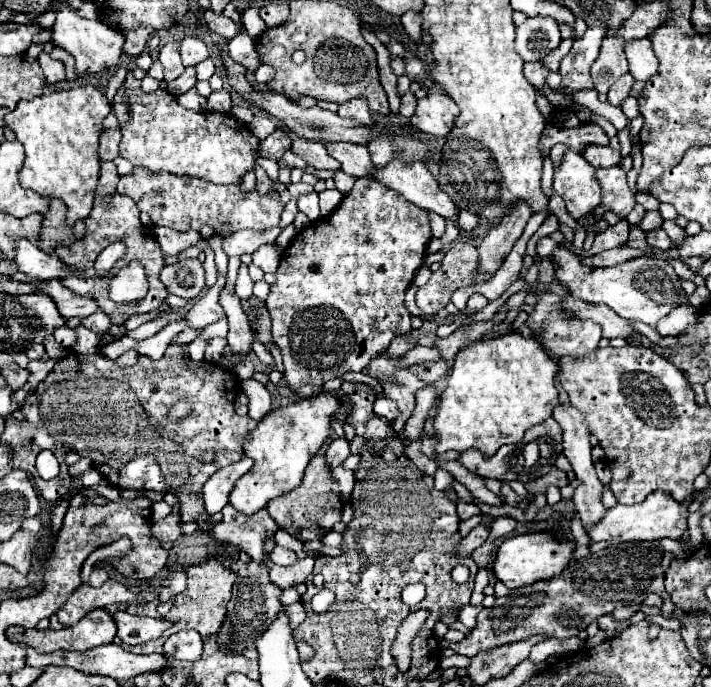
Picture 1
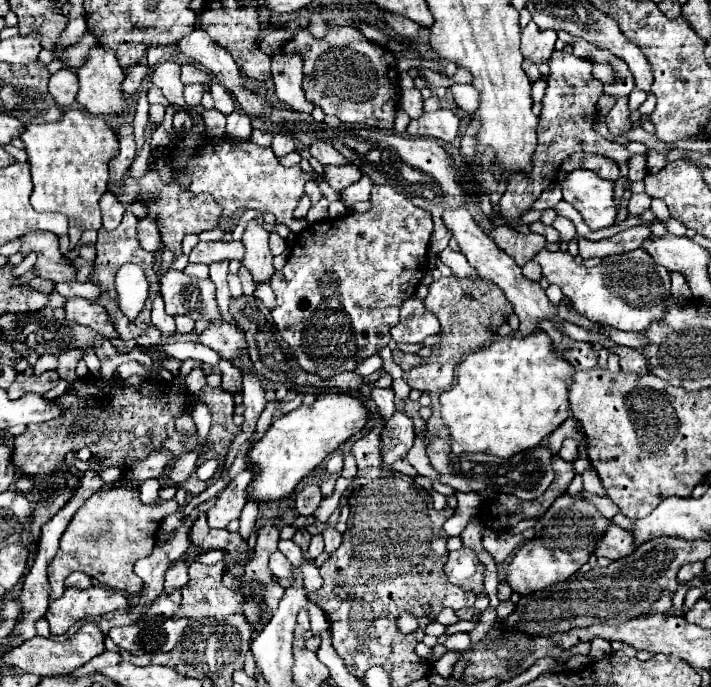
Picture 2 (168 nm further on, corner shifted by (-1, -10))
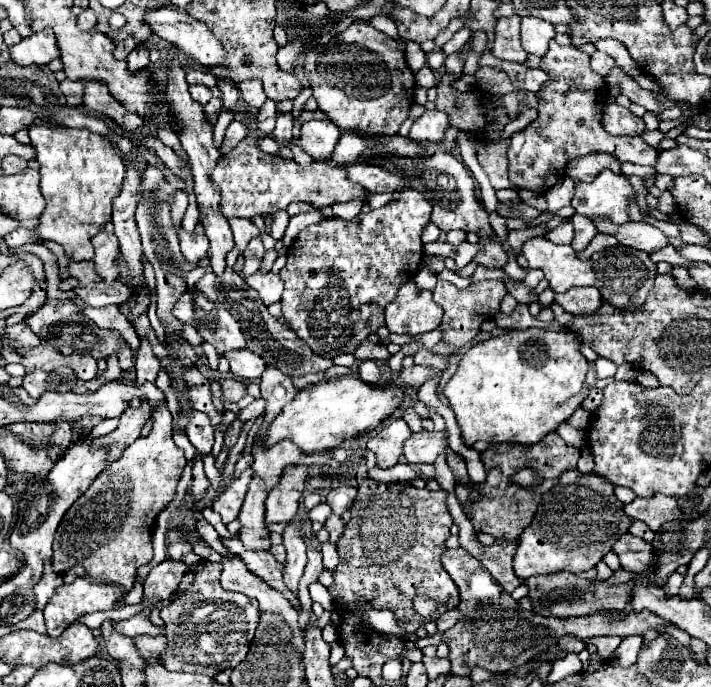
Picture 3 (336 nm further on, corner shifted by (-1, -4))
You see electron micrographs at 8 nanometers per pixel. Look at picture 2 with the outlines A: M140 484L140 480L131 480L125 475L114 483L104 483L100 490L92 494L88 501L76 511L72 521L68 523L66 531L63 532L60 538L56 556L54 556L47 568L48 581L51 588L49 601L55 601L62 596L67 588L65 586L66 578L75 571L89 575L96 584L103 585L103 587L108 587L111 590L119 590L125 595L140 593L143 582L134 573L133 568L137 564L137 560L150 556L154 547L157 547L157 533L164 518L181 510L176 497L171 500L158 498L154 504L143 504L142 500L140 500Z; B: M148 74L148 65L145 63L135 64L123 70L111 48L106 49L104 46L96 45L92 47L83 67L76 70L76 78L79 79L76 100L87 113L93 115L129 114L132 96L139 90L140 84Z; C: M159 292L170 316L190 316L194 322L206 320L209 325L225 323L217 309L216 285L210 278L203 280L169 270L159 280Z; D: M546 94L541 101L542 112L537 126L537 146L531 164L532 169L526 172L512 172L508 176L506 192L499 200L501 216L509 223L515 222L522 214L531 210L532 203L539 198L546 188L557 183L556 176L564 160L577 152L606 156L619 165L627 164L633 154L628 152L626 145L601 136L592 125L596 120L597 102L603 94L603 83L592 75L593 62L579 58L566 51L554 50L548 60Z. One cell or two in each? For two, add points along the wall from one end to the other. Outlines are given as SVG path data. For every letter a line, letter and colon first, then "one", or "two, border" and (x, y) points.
A: one
B: two, border (125, 70), (120, 87), (129, 102)
C: one
D: one

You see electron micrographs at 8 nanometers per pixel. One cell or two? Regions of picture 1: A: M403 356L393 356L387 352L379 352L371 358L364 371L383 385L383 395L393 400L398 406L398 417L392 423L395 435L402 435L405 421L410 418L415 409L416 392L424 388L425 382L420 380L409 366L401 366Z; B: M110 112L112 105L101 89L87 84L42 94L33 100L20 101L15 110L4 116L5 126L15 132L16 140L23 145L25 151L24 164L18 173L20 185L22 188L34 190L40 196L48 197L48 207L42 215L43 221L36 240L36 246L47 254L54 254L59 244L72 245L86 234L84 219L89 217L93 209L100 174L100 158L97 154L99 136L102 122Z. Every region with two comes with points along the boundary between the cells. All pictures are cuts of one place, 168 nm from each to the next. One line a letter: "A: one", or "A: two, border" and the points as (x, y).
A: one
B: two, border (48, 197), (58, 197), (65, 204), (65, 220), (68, 224), (83, 220)

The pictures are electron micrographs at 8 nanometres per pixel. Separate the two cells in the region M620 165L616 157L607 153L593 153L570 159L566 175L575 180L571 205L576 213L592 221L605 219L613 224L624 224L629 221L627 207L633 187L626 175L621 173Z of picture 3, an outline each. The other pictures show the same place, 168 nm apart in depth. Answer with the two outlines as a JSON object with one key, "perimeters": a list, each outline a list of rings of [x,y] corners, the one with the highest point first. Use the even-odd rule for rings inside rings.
{"perimeters":[[[[593,153],[570,159],[566,175],[575,181],[592,181],[604,169],[612,170],[615,174],[621,173],[621,163],[616,157],[607,153]]],[[[604,169],[595,176],[592,181],[575,181],[571,205],[579,215],[597,221],[599,219],[609,220],[613,224],[624,224],[629,221],[627,210],[629,197],[633,194],[633,187],[626,175],[615,174],[612,170]]]]}

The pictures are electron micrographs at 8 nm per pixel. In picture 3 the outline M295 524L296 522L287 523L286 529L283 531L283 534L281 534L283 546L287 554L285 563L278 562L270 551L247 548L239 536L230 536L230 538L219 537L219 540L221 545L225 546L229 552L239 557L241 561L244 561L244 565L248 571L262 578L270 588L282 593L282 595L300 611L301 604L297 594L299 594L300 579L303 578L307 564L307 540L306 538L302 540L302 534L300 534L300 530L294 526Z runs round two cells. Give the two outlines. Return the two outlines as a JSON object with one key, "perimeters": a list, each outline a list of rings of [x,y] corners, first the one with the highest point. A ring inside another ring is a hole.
{"perimeters":[[[[296,522],[287,523],[283,531],[283,546],[287,558],[284,563],[283,581],[288,590],[299,594],[299,582],[303,578],[307,564],[307,540],[302,540],[300,530],[294,526]]],[[[239,536],[219,537],[219,540],[221,545],[225,546],[229,552],[244,561],[248,571],[262,578],[270,588],[282,593],[300,611],[301,604],[297,595],[284,585],[284,563],[278,562],[270,551],[247,548]]]]}

